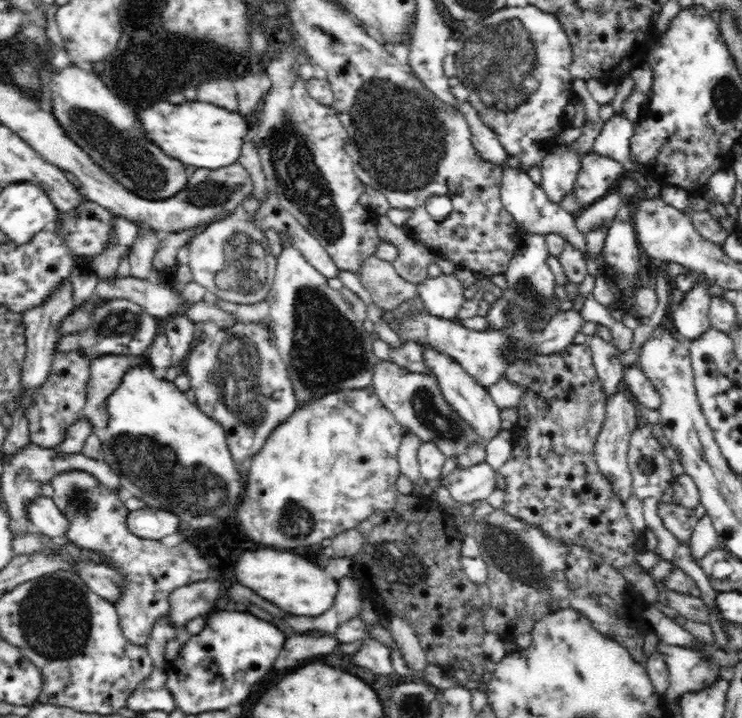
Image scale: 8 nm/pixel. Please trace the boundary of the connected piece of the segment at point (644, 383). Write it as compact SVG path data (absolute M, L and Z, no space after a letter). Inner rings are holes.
M638 366L624 367L622 386L630 392L639 407L657 410L662 404L660 392Z

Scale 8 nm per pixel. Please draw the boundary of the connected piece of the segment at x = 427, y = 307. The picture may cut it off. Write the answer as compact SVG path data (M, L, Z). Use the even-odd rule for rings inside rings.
M443 272L437 277L428 277L417 285L419 308L429 315L458 321L458 311L464 304L465 289L453 273Z

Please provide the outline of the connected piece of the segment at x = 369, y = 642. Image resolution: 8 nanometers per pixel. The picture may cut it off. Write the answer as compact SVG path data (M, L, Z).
M374 638L362 639L362 648L351 655L354 664L370 668L374 674L392 674L392 654L387 646Z

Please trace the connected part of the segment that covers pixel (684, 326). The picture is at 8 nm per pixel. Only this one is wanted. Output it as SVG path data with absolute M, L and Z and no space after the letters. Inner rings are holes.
M693 283L684 292L683 301L672 308L674 324L680 334L688 340L700 338L709 328L708 311L711 304L709 287Z

